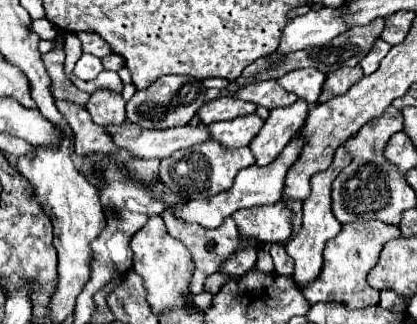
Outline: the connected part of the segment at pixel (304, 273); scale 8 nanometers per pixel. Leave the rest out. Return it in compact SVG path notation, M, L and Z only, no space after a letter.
M341 145L337 151L335 151L335 157L333 157L333 163L327 171L321 171L319 175L313 175L311 177L311 193L309 197L303 201L303 227L301 231L287 241L285 245L285 251L287 255L295 261L295 271L293 271L293 281L297 285L303 285L303 283L309 283L313 281L319 271L321 271L321 265L323 265L323 247L329 239L337 237L339 231L341 231L341 223L335 219L333 211L331 211L331 183L335 181L335 177L341 173L343 167L347 167L351 163L351 155L347 153L345 145Z

